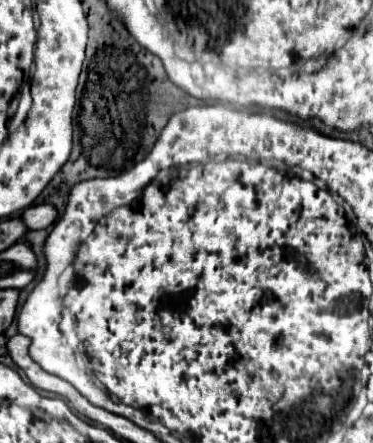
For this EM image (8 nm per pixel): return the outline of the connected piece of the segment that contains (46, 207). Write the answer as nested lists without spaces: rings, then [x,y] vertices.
[[[37,204],[23,212],[23,220],[29,230],[41,230],[51,226],[59,216],[59,210],[53,204]]]

